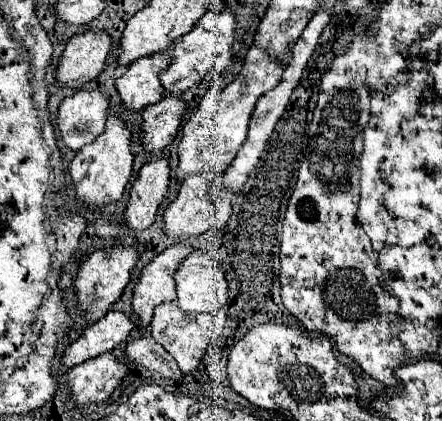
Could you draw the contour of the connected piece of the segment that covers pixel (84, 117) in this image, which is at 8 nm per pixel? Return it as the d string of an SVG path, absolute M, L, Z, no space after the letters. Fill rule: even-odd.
M75 90L75 94L67 96L59 106L57 126L61 140L75 152L91 144L103 132L107 108L107 94L97 90Z

